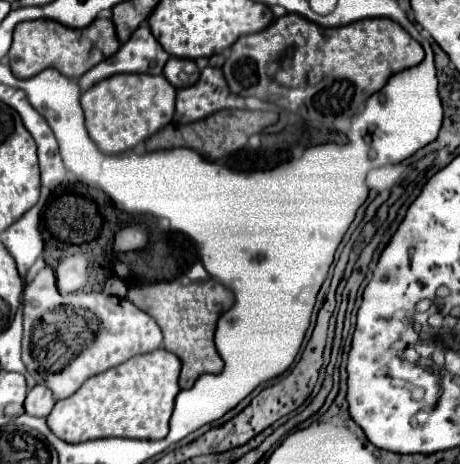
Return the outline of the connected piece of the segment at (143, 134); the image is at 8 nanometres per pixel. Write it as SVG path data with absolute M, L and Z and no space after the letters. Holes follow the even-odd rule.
M117 74L97 82L81 94L85 126L91 140L105 154L117 154L135 148L153 132L171 122L177 90L163 78L151 74ZM117 102L117 104L111 104Z

